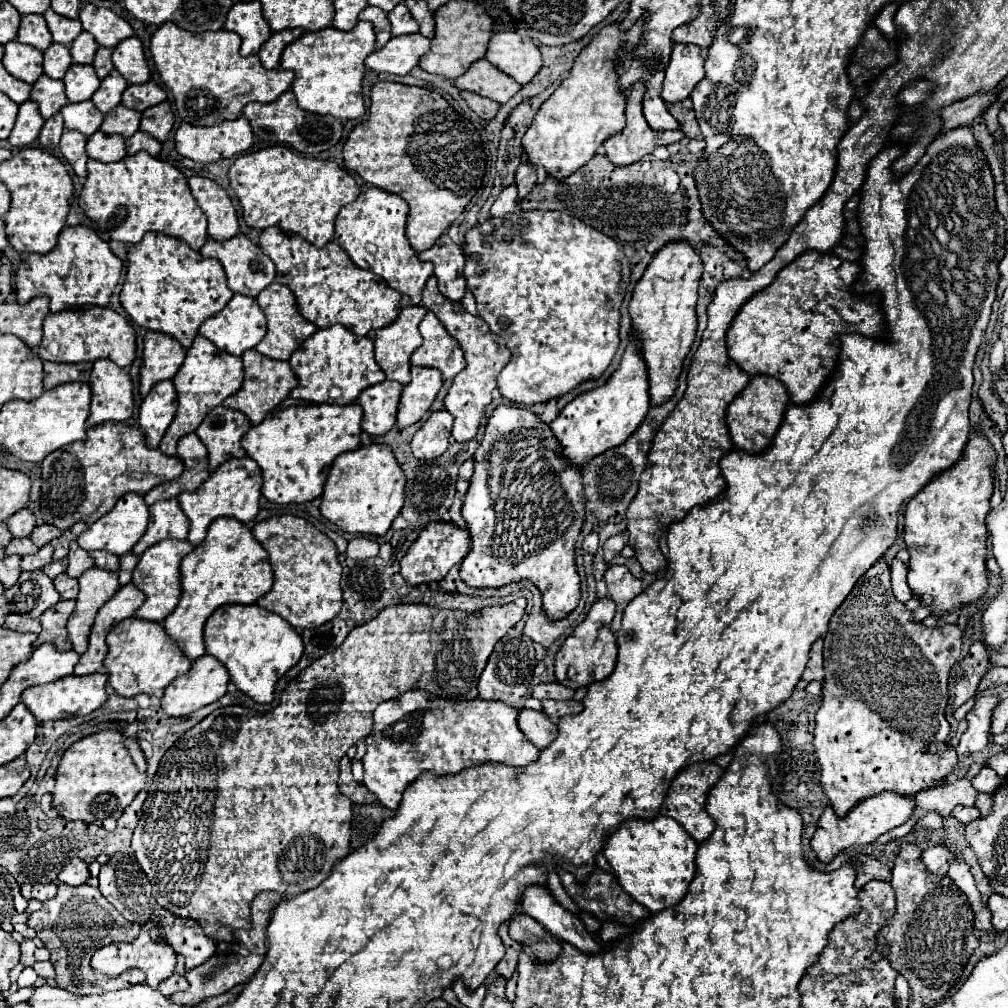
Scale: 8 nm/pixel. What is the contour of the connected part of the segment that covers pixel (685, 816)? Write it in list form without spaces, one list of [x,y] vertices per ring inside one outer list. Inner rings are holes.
[[[696,762],[686,766],[682,772],[676,774],[676,778],[670,784],[670,790],[664,798],[664,804],[660,808],[662,816],[674,818],[678,824],[682,824],[686,828],[686,832],[696,840],[696,842],[704,842],[712,830],[714,830],[714,822],[712,818],[704,812],[704,804],[706,804],[706,796],[710,792],[710,788],[716,784],[716,780],[722,776],[722,768],[716,762]]]

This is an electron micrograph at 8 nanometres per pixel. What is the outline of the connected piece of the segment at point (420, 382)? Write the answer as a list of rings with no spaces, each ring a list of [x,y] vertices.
[[[412,366],[410,374],[412,374],[412,380],[410,384],[404,386],[402,396],[400,396],[400,406],[398,406],[398,416],[396,416],[398,428],[416,424],[426,414],[438,390],[442,388],[442,376],[434,368]]]

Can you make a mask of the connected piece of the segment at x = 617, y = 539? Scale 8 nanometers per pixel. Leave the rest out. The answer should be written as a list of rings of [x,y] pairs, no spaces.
[[[626,532],[610,536],[606,540],[606,544],[604,544],[604,558],[606,558],[606,562],[610,562],[616,554],[620,554],[620,550],[626,546],[626,542],[628,542],[628,534]]]

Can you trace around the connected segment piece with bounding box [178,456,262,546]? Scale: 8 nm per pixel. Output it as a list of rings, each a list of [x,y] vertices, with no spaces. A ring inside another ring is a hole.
[[[244,456],[244,458],[232,458],[232,460],[226,460],[224,464],[220,464],[220,468],[216,468],[208,476],[208,480],[200,484],[200,488],[196,488],[194,492],[182,492],[178,496],[180,508],[184,510],[184,514],[190,520],[188,540],[194,546],[198,546],[204,540],[210,522],[216,520],[216,518],[220,518],[220,516],[236,518],[240,522],[254,520],[254,516],[260,510],[260,506],[258,506],[260,488],[262,488],[262,474],[260,474],[258,464],[252,458],[248,458],[248,456]]]

